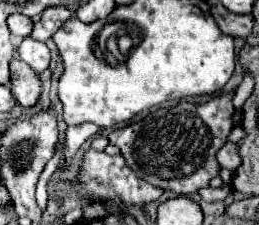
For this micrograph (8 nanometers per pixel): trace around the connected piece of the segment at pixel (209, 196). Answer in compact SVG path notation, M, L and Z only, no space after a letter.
M223 184L221 188L211 188L211 186L207 186L207 188L199 190L199 196L201 196L205 202L219 202L219 200L225 200L225 198L231 196L231 194L233 194L233 190L231 190L229 184Z

